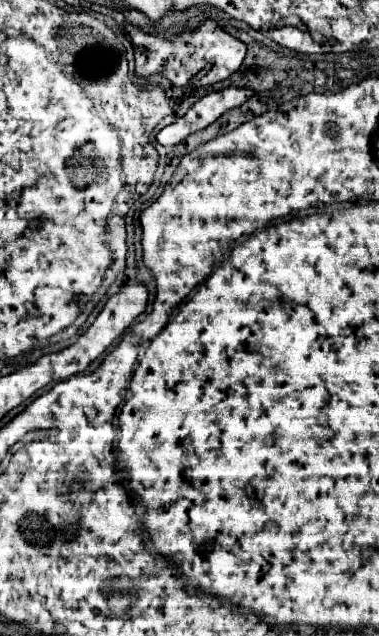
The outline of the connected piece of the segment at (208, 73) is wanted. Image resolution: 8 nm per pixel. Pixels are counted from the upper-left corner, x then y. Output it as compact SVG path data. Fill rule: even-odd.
M205 20L197 30L189 30L175 40L161 40L145 34L143 44L135 46L135 74L147 78L161 74L173 82L173 86L187 86L191 80L201 82L203 86L217 84L227 80L233 72L239 70L245 58L245 44L225 30L221 30L213 20Z

